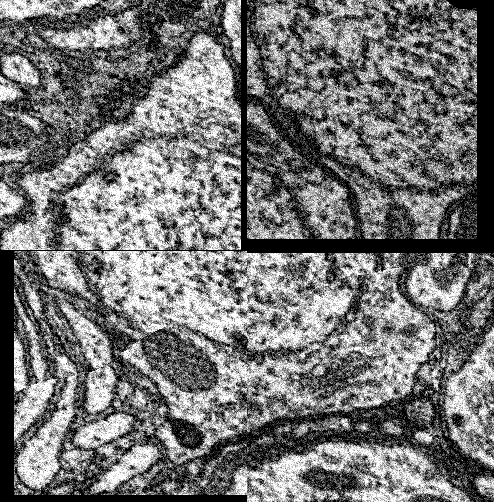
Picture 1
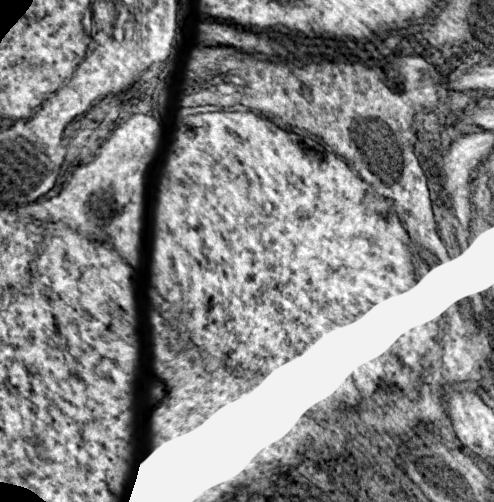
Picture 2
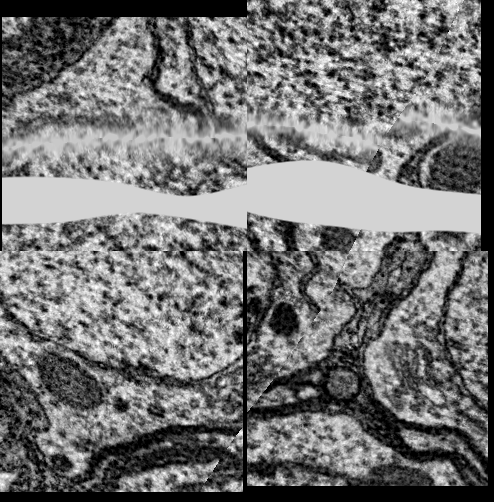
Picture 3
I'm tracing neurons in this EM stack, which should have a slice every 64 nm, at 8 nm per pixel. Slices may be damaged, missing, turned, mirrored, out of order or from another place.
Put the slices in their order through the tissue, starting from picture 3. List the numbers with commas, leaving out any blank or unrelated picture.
3, 2, 1

